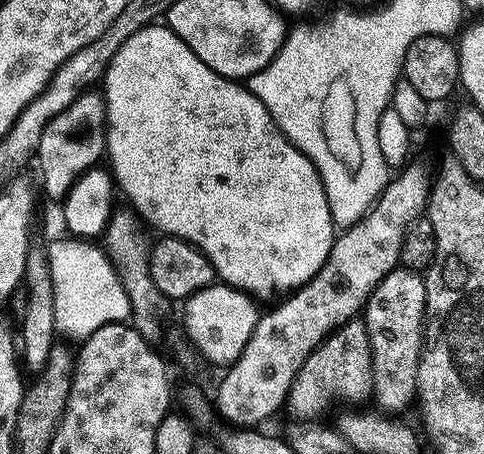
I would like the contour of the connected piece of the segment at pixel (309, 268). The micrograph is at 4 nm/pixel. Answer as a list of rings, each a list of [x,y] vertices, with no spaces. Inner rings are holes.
[[[153,24],[144,27],[133,38],[126,40],[126,44],[114,56],[112,65],[108,67],[107,74],[103,77],[102,93],[104,103],[108,105],[106,158],[109,163],[112,161],[110,173],[115,179],[119,193],[121,195],[124,193],[128,197],[127,205],[139,214],[153,231],[161,230],[159,232],[161,235],[180,238],[191,246],[197,246],[208,257],[210,264],[216,270],[217,279],[223,285],[232,286],[241,294],[256,300],[272,298],[275,294],[288,296],[318,276],[338,237],[338,227],[332,220],[326,188],[312,161],[302,152],[298,152],[294,144],[290,144],[290,140],[278,128],[278,124],[272,119],[262,100],[252,95],[251,89],[244,87],[243,90],[240,86],[243,85],[239,81],[223,78],[221,74],[214,73],[209,66],[202,64],[202,60],[198,60],[198,56],[194,56],[194,52],[190,52],[186,43],[173,30],[168,29],[167,25]]]

